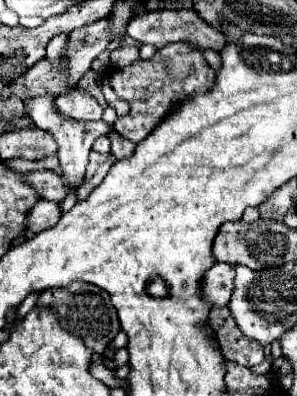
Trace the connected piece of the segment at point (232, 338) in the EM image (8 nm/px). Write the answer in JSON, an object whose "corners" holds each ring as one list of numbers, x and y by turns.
{"corners":[[215,307,211,311,211,327,215,329,215,335,219,339,225,359,229,359,231,363,237,363,243,367,253,367,265,359,263,347,259,343,247,339,239,331,239,327,235,325,227,307]]}

